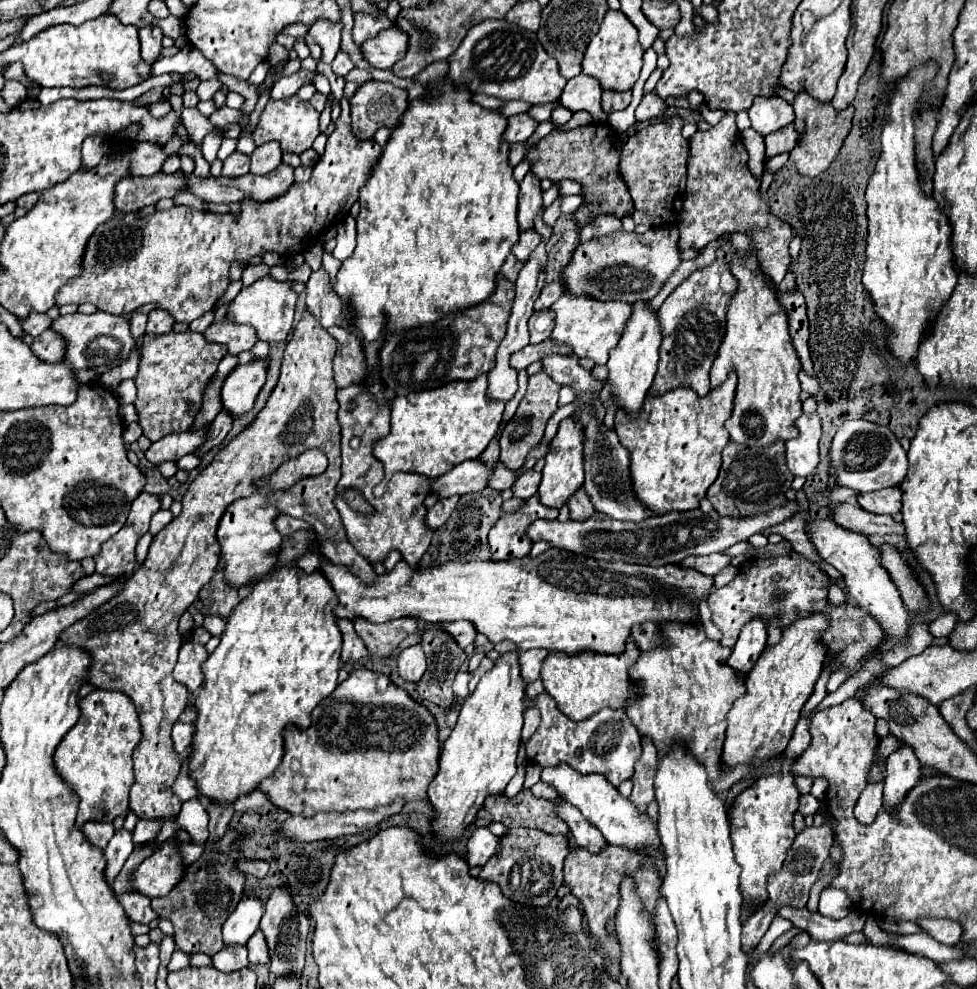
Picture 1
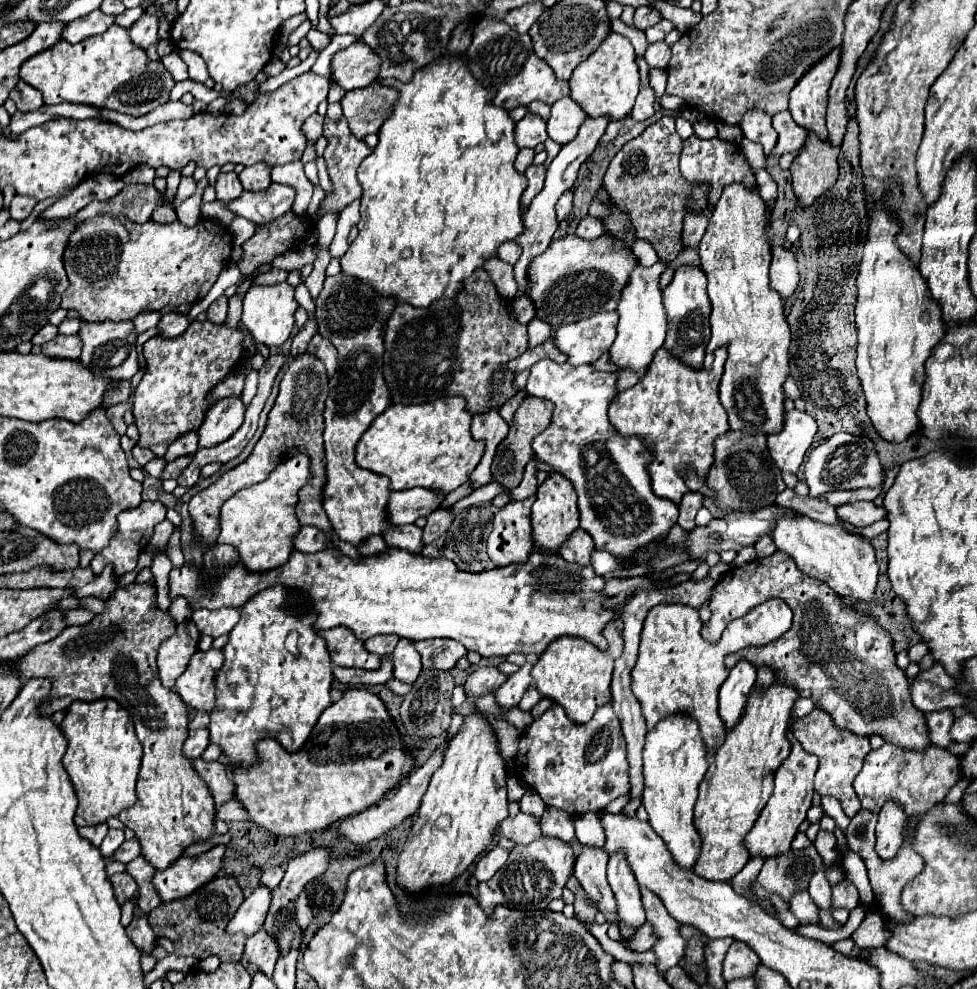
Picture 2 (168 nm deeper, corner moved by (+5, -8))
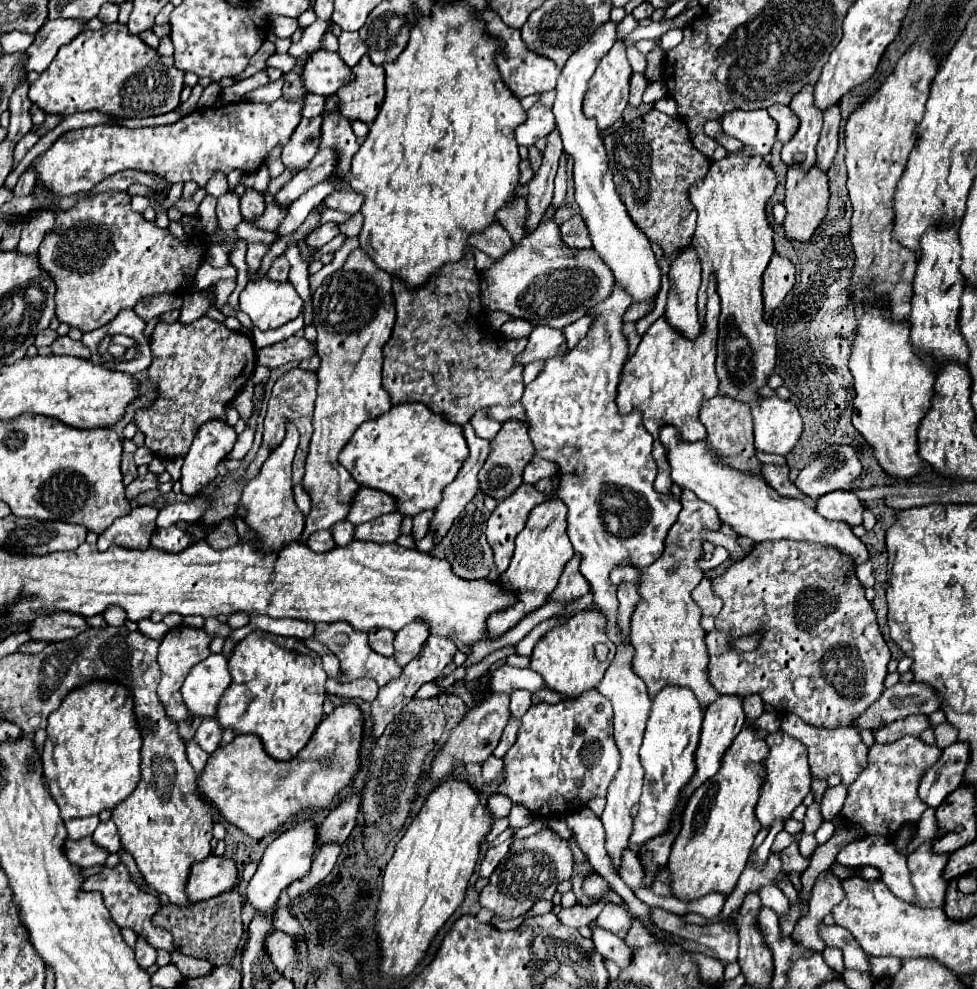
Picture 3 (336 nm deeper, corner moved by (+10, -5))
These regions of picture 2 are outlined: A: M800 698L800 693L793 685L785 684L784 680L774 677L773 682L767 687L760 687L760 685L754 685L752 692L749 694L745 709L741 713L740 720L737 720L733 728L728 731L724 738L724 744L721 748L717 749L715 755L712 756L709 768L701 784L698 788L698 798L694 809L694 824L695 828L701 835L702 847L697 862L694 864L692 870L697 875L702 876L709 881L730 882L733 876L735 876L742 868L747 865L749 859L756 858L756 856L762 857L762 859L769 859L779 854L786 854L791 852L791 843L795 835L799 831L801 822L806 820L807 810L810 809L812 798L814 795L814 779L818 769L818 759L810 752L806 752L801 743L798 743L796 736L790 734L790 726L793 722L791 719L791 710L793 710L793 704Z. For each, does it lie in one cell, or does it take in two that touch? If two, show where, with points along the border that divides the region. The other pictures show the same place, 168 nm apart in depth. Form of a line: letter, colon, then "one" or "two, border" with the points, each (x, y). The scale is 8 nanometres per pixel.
A: two, border (789, 733), (787, 739), (791, 746), (772, 774), (772, 791), (742, 839), (750, 858)

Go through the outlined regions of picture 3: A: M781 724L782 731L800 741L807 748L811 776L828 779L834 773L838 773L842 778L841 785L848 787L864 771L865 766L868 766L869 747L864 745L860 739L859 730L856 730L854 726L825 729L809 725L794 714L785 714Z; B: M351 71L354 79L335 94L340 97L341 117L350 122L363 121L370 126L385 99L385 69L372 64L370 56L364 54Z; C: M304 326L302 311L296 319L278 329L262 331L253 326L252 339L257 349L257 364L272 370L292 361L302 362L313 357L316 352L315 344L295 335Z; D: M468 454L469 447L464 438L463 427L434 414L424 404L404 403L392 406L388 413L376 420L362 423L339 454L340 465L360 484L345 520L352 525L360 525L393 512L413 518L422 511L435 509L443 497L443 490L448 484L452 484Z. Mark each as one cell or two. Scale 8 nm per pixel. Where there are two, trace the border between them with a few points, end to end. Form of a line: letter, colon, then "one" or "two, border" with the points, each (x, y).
A: one
B: one
C: two, border (294, 335), (263, 346), (257, 351)
D: two, border (360, 486), (366, 486), (389, 494), (395, 500), (395, 511)

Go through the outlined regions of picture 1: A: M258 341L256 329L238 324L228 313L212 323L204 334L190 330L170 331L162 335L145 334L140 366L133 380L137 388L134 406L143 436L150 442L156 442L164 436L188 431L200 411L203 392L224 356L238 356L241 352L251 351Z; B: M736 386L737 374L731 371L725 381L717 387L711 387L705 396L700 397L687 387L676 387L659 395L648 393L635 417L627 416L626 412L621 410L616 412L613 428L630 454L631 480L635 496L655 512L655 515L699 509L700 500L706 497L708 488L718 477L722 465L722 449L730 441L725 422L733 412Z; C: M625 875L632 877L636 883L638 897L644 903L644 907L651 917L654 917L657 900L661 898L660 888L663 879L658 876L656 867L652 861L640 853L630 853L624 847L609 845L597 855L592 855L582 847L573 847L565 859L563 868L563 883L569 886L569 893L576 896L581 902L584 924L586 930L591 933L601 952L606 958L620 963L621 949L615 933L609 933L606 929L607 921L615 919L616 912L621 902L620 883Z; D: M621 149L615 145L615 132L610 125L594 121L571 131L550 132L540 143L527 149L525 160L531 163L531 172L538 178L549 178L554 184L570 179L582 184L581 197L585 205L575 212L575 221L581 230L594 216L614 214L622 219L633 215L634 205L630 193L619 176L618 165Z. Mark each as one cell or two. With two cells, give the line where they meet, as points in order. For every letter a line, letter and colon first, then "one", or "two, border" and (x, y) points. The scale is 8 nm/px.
A: two, border (205, 333), (204, 335), (210, 341), (222, 342), (229, 353)
B: one
C: one
D: one

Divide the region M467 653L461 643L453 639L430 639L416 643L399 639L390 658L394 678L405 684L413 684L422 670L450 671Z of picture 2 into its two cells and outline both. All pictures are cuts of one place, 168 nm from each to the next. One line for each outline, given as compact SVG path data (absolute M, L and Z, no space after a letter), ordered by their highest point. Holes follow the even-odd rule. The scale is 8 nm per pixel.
M399 639L399 643L390 654L394 668L394 678L405 684L413 684L422 672L422 659L413 641Z
M430 639L414 643L421 655L422 669L430 671L450 671L468 651L453 639Z

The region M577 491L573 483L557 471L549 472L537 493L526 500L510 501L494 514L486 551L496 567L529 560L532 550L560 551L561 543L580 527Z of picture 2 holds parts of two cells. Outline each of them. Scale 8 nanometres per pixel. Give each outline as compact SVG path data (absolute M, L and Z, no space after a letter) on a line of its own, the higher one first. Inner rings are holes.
M557 471L549 472L545 482L538 486L534 494L534 504L531 507L530 520L533 527L534 547L547 551L560 551L561 543L568 539L572 532L580 527L577 491L573 483Z
M534 496L510 501L494 514L486 551L496 567L529 560L534 550L533 527L530 520Z

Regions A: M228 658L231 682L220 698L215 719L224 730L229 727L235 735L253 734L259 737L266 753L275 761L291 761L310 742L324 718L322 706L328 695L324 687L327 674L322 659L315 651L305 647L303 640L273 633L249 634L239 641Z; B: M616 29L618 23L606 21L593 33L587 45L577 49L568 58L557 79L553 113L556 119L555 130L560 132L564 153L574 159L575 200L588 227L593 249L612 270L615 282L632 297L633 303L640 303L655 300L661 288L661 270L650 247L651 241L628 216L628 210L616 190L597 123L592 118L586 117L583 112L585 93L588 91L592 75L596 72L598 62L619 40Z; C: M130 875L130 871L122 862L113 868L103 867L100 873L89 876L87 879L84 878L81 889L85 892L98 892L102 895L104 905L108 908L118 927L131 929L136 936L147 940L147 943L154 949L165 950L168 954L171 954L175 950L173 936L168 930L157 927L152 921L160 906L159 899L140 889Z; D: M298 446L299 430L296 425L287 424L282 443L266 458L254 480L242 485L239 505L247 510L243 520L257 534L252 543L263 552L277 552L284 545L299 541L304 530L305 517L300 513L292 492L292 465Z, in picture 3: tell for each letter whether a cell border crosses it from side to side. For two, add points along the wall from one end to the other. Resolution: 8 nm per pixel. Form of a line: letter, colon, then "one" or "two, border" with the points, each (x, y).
A: one
B: one
C: one
D: one

